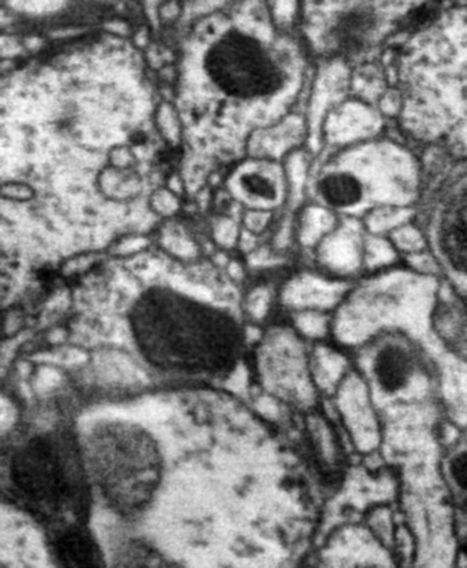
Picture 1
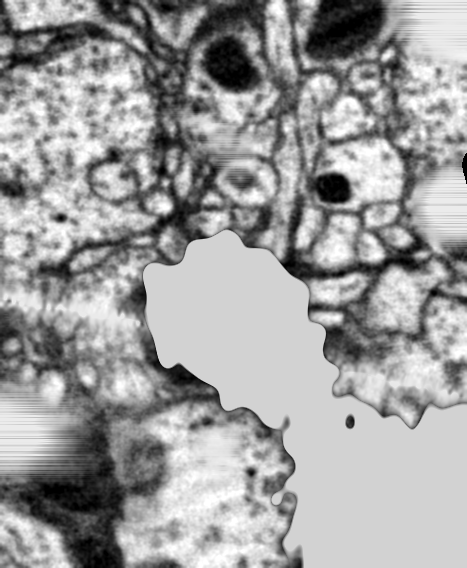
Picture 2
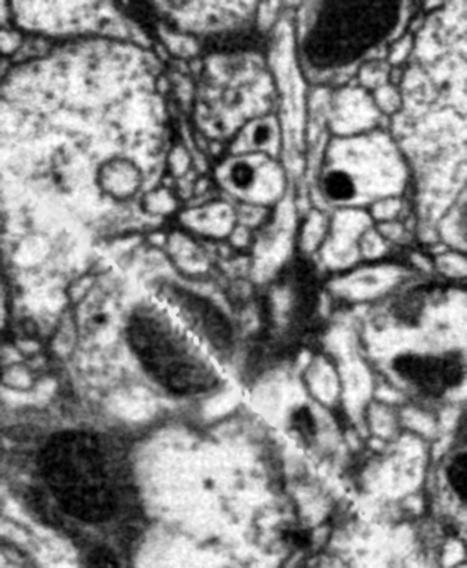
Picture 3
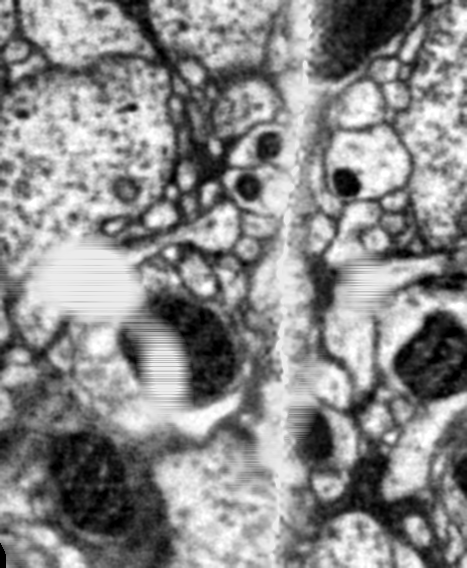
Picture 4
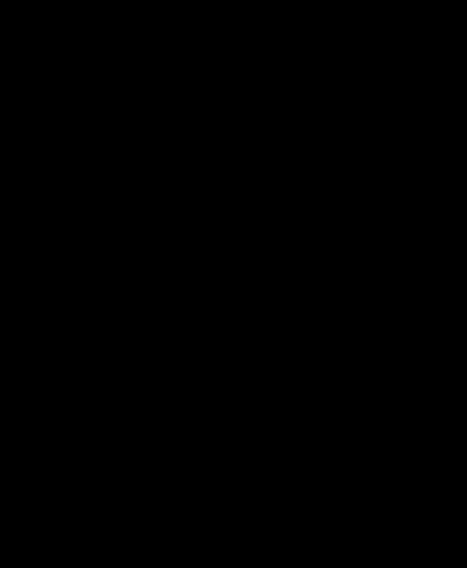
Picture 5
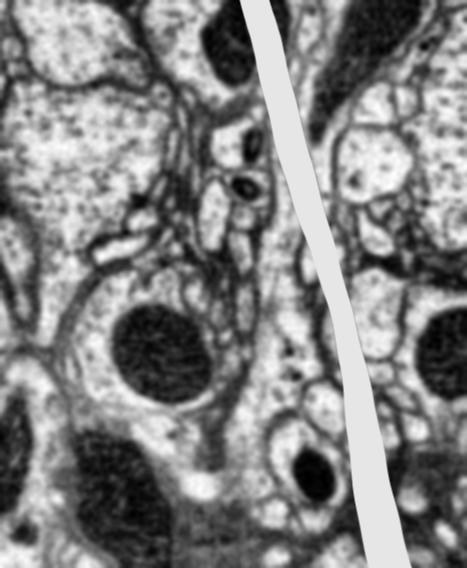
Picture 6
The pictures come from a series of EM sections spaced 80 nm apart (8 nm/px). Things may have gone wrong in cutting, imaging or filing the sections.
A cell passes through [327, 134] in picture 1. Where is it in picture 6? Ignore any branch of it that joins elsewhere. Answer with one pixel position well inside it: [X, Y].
[375, 107]

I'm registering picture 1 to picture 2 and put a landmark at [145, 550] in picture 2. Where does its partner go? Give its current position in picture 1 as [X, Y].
[136, 548]

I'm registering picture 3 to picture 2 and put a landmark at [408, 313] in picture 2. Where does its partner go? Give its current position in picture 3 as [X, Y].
[412, 311]

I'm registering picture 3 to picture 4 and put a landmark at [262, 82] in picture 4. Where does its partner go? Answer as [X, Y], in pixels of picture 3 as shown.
[257, 71]

